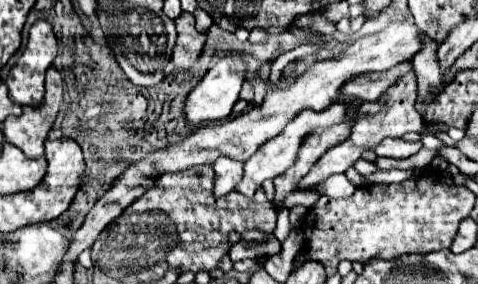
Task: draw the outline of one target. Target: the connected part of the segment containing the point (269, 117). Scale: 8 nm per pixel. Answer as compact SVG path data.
M392 22L382 32L356 40L336 60L312 64L302 76L294 78L294 82L288 88L270 90L266 94L262 106L256 106L256 108L252 108L252 110L248 110L248 112L240 114L238 118L234 118L230 122L224 122L224 124L200 126L188 138L184 138L180 144L164 148L160 152L154 152L154 154L142 158L140 162L136 162L136 166L146 176L150 176L154 172L156 174L164 174L164 172L186 170L186 168L198 166L198 164L212 164L220 156L228 156L228 158L246 162L262 142L266 142L268 138L276 136L302 110L306 110L306 108L310 108L310 110L326 110L328 106L332 106L342 96L342 88L346 86L346 82L350 78L360 76L360 74L368 74L368 72L384 72L384 70L392 68L394 64L398 64L402 60L410 60L420 50L418 34L420 34L420 30L414 24Z

